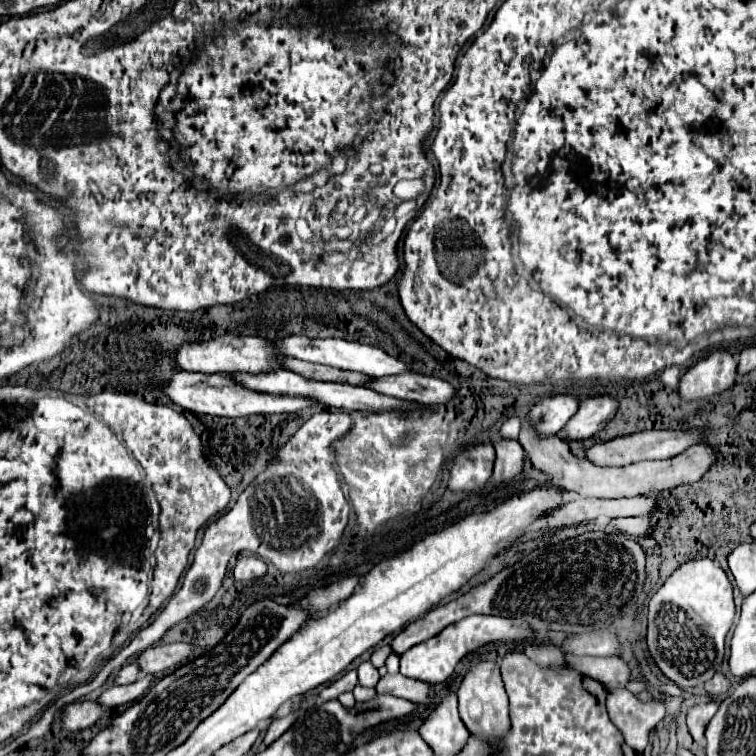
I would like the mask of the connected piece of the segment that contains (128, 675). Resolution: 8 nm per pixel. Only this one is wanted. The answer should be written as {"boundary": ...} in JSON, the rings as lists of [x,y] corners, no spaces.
{"boundary":[[[131,662],[131,664],[127,664],[127,666],[123,666],[123,668],[119,670],[119,674],[115,676],[115,684],[135,682],[135,680],[139,678],[139,674],[141,674],[141,668],[137,668],[137,664]]]}

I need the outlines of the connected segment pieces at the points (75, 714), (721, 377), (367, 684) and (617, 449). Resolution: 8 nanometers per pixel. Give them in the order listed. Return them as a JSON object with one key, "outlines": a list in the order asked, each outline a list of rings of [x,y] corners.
{"outlines":[[[[77,700],[63,708],[63,728],[65,730],[83,730],[93,726],[105,712],[97,700]]],[[[713,352],[683,374],[679,396],[685,402],[695,402],[723,394],[734,385],[736,375],[736,357],[729,352]]],[[[369,662],[359,664],[357,672],[359,672],[359,684],[361,684],[363,688],[375,688],[375,686],[377,686],[377,682],[379,682],[379,672],[377,672]]],[[[643,430],[631,436],[623,436],[623,438],[615,438],[603,444],[595,444],[591,446],[585,456],[599,464],[599,466],[625,466],[637,460],[663,460],[663,458],[673,458],[677,454],[681,454],[683,450],[687,450],[691,444],[695,444],[697,434],[691,432],[673,432],[673,430]]]]}

